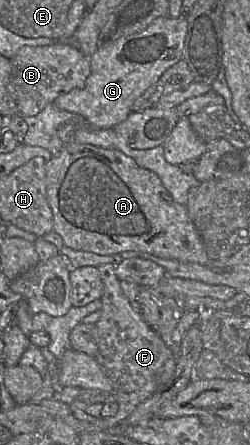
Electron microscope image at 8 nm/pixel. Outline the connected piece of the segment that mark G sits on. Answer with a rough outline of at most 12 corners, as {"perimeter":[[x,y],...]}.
{"perimeter":[[186,16],[99,45],[53,103],[112,129],[182,59]]}

